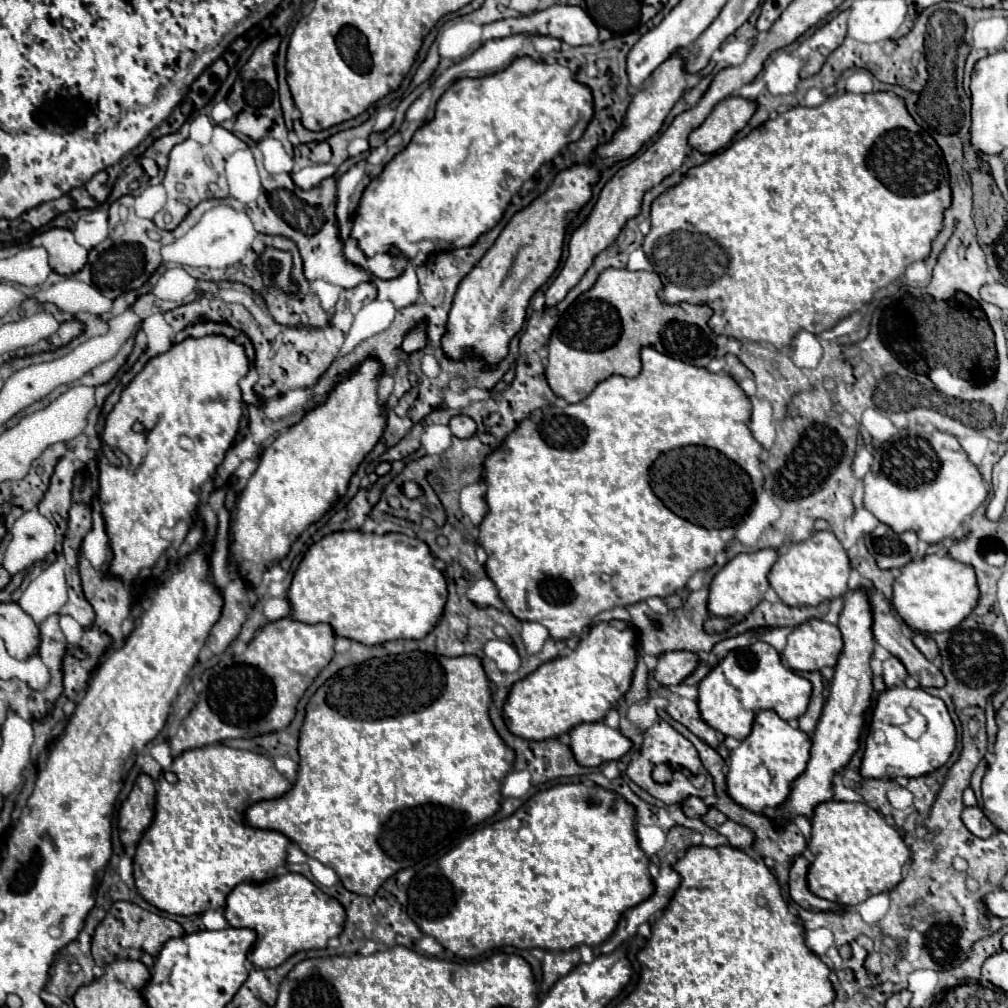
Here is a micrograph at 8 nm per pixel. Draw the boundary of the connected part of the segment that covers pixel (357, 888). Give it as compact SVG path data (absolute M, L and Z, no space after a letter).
M412 651L412 653L376 657L352 667L344 667L312 695L306 707L306 719L300 729L300 745L298 745L298 753L300 753L298 781L286 795L278 799L254 803L246 811L246 821L248 825L258 829L274 829L284 833L294 843L298 843L306 855L332 867L348 891L372 897L388 877L424 859L432 859L432 861L440 859L444 853L448 853L448 849L454 849L464 837L468 837L468 833L474 833L484 819L492 817L500 809L500 801L502 801L500 787L508 771L512 771L516 753L512 753L512 749L496 733L488 715L490 703L492 703L492 687L484 673L482 661L476 655L442 657L442 655Z

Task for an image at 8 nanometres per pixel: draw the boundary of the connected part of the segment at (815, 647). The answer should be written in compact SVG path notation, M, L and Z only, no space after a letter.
M810 619L798 625L788 635L788 645L784 649L784 657L794 671L820 671L822 667L834 667L842 653L842 633L836 625L830 625L820 619Z

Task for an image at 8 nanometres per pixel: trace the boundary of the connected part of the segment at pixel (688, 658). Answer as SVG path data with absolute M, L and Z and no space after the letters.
M674 651L658 657L658 667L652 673L662 685L682 683L700 663L700 657L692 651Z

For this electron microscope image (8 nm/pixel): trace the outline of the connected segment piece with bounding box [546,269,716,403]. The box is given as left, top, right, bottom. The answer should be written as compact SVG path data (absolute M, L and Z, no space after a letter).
M606 269L606 271L602 271L600 277L598 277L598 281L594 283L594 287L592 287L590 291L582 293L582 295L566 309L566 313L560 317L560 321L558 321L558 325L556 325L556 329L554 329L554 333L552 333L552 337L550 337L550 343L548 343L548 365L546 365L546 379L548 379L550 389L552 389L558 397L562 397L566 403L578 403L578 401L582 401L584 397L588 397L588 395L594 391L594 387L596 387L600 381L608 379L610 375L636 377L636 375L640 373L640 369L642 369L642 363L640 363L640 349L642 349L642 347L652 347L652 349L656 349L656 351L660 351L660 353L664 353L664 355L668 355L668 357L680 359L680 361L690 363L690 365L696 365L696 367L706 367L706 365L714 359L714 355L716 355L716 333L708 327L708 319L712 317L712 309L710 309L708 305L690 305L690 303L684 303L684 305L666 305L666 303L662 303L662 301L658 299L658 291L660 291L660 289L662 289L662 281L660 281L660 277L653 271L633 272L628 271L628 269Z

